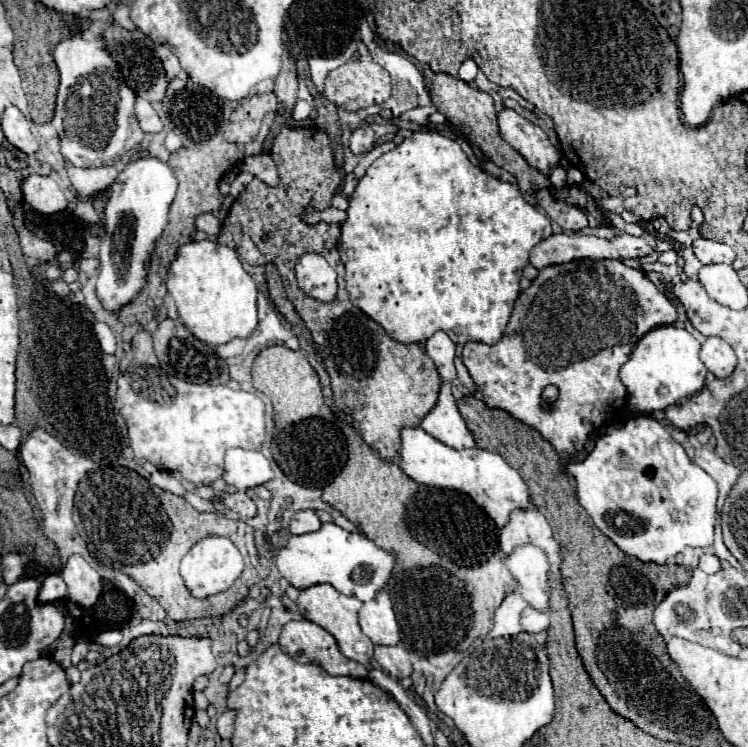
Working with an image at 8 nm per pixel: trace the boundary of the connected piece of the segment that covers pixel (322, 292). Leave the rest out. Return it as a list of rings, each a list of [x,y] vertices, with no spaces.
[[[316,252],[302,254],[296,263],[295,272],[298,286],[306,296],[326,304],[336,298],[336,270],[326,262],[324,256]]]

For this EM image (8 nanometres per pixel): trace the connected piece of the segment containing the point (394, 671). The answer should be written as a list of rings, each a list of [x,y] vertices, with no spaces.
[[[402,644],[396,646],[376,646],[374,648],[374,660],[382,666],[386,674],[400,680],[412,674],[412,664],[408,658],[408,652]]]

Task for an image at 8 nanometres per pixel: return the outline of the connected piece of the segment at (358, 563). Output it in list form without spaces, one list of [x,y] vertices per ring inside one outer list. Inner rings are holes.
[[[300,510],[292,516],[290,534],[302,534],[288,540],[278,552],[276,566],[280,574],[298,590],[314,584],[332,584],[346,596],[356,596],[366,602],[376,596],[378,590],[386,590],[388,578],[394,566],[394,556],[378,548],[362,532],[346,532],[336,524],[322,524],[314,510]],[[322,526],[322,528],[320,528]],[[312,532],[312,534],[308,534]]]

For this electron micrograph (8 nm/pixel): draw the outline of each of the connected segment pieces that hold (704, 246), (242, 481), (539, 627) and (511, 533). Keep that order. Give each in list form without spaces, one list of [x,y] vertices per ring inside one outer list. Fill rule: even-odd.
[[[696,240],[694,254],[702,264],[732,264],[732,260],[724,260],[724,254],[728,254],[726,250],[716,250],[714,240]]]
[[[230,448],[224,456],[224,480],[238,490],[246,490],[258,484],[266,484],[272,480],[272,468],[268,460],[254,450]]]
[[[528,606],[528,608],[522,612],[520,624],[522,624],[522,628],[524,628],[526,632],[538,634],[538,632],[542,632],[542,630],[548,630],[548,626],[550,626],[550,616],[548,616],[548,612],[542,612],[542,610],[536,610],[536,608],[530,608],[530,606]]]
[[[532,506],[524,510],[514,510],[510,514],[510,522],[500,530],[500,550],[508,556],[516,546],[536,544],[548,554],[558,552],[560,546],[552,536],[552,528],[544,514]]]

